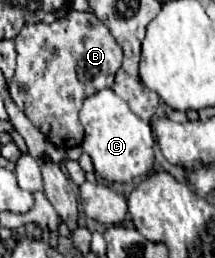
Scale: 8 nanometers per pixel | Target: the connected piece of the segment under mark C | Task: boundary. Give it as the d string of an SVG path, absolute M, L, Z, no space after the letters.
M106 88L96 92L94 96L84 100L80 110L80 122L84 126L84 142L82 150L92 158L94 170L108 182L130 184L134 180L142 180L154 168L154 136L150 130L150 122L138 118L122 100L114 94L114 90Z

